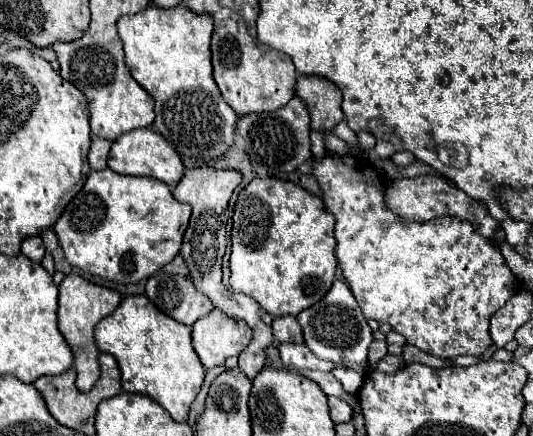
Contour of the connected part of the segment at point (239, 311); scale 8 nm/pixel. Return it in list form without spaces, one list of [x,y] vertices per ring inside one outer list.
[[[197,167],[197,169],[189,169],[185,171],[183,179],[173,187],[173,195],[177,201],[191,205],[193,215],[189,221],[189,227],[185,231],[183,237],[183,245],[181,245],[181,257],[189,269],[189,277],[195,285],[195,289],[203,295],[209,297],[209,301],[213,303],[213,307],[221,309],[223,313],[227,313],[233,319],[243,319],[251,329],[255,339],[251,341],[251,345],[239,355],[239,369],[243,369],[243,373],[247,377],[257,377],[259,371],[265,367],[265,351],[267,347],[271,347],[273,337],[271,337],[271,329],[269,325],[265,325],[259,317],[259,305],[243,295],[243,293],[233,293],[231,289],[227,289],[221,283],[221,259],[225,255],[225,233],[227,233],[227,205],[231,199],[231,193],[235,191],[235,187],[241,183],[241,175],[237,171],[215,171],[209,167]]]

